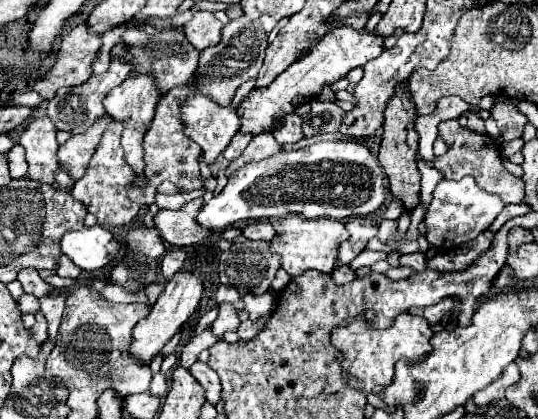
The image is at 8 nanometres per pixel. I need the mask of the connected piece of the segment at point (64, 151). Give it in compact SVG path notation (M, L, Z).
M103 117L99 123L95 123L95 127L91 127L89 131L85 131L83 135L73 135L71 139L67 139L59 151L57 151L57 159L63 171L69 173L69 177L73 181L81 179L89 167L89 161L97 149L97 143L105 131L105 125L111 123L113 119Z

